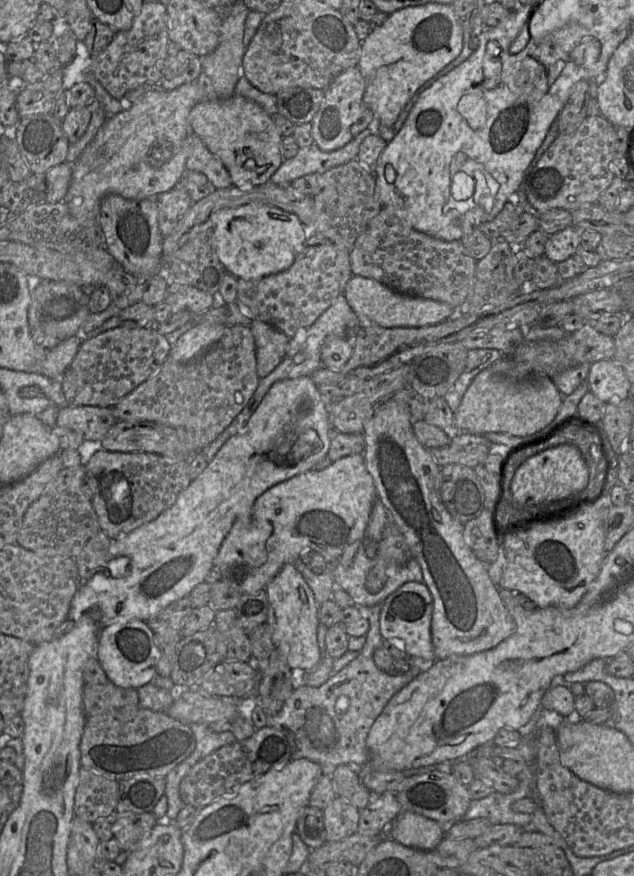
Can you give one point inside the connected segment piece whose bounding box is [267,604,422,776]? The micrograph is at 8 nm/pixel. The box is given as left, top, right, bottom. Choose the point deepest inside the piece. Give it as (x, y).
(329, 725)

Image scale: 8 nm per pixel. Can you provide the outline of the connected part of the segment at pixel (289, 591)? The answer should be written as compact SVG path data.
M293 563L285 564L278 574L268 583L266 592L269 600L267 623L270 626L275 647L287 656L291 669L308 671L321 660L317 641L319 606L314 593Z

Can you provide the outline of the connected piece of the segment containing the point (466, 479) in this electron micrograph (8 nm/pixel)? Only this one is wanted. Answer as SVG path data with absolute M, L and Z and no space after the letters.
M449 464L441 467L441 474L441 498L451 516L463 525L479 517L485 506L485 497L474 468Z

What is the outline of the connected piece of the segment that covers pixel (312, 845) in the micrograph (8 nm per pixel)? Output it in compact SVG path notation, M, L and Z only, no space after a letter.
M307 805L299 815L296 831L311 850L323 846L327 842L323 810Z

